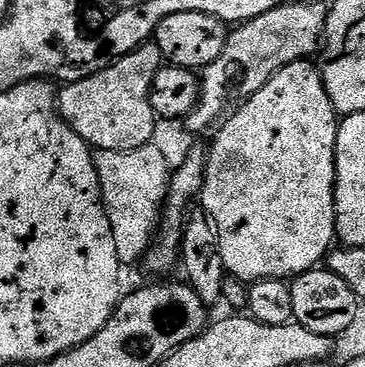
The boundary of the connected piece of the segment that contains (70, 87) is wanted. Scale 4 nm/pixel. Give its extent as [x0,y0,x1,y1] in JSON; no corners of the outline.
[58,42,166,150]

